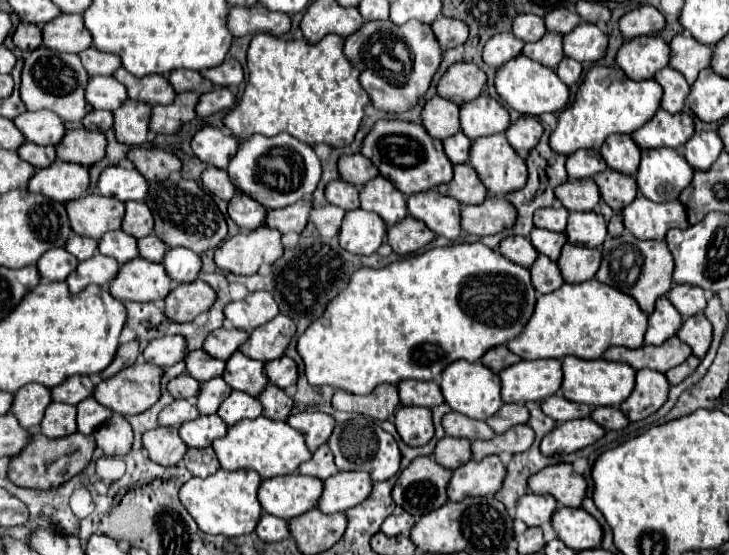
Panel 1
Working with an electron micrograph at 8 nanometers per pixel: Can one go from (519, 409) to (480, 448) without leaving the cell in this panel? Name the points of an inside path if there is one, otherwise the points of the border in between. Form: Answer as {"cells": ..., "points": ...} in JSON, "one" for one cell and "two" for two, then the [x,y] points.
{"cells":"two","points":[[495,434],[507,432],[510,428],[513,428],[518,424],[528,423]]}

